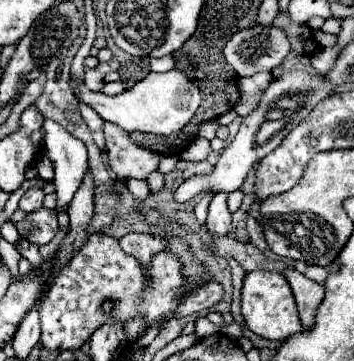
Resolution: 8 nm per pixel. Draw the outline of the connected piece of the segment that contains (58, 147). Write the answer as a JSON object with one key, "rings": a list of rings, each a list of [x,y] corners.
{"rings":[[[44,118],[44,156],[50,158],[54,166],[54,184],[58,196],[58,210],[66,210],[74,192],[82,184],[82,178],[88,170],[86,146],[68,134],[58,122]]]}

